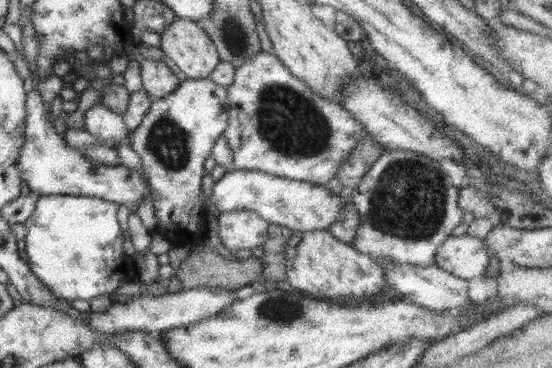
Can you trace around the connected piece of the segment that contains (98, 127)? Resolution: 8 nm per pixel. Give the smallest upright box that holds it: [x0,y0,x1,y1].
[84,103,127,142]

